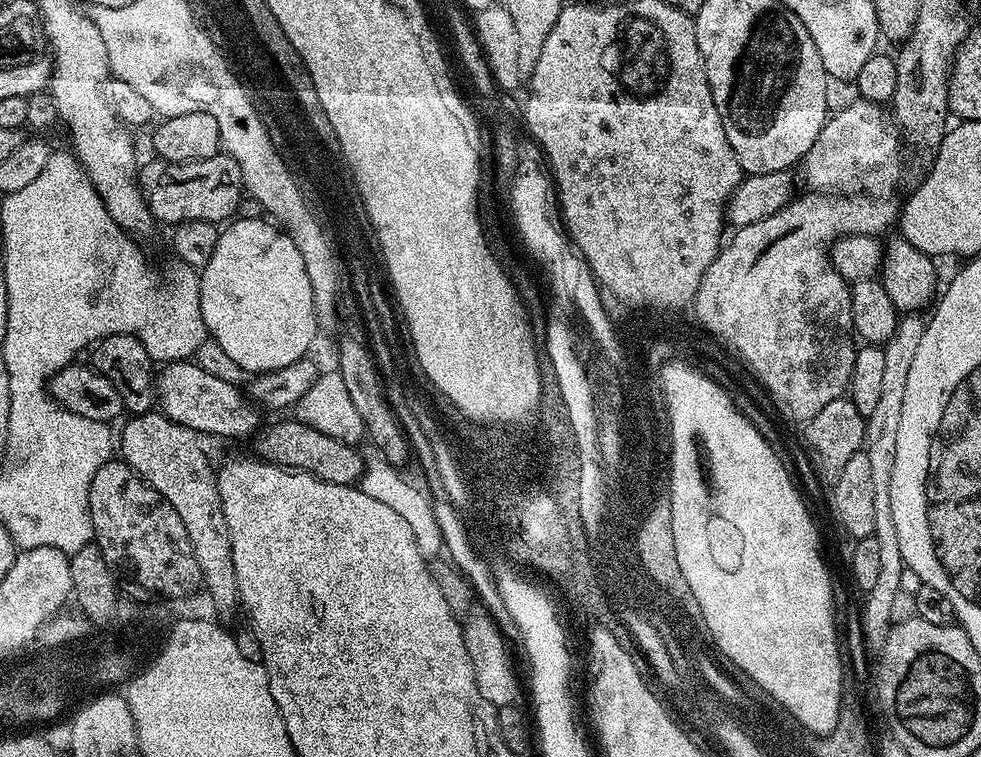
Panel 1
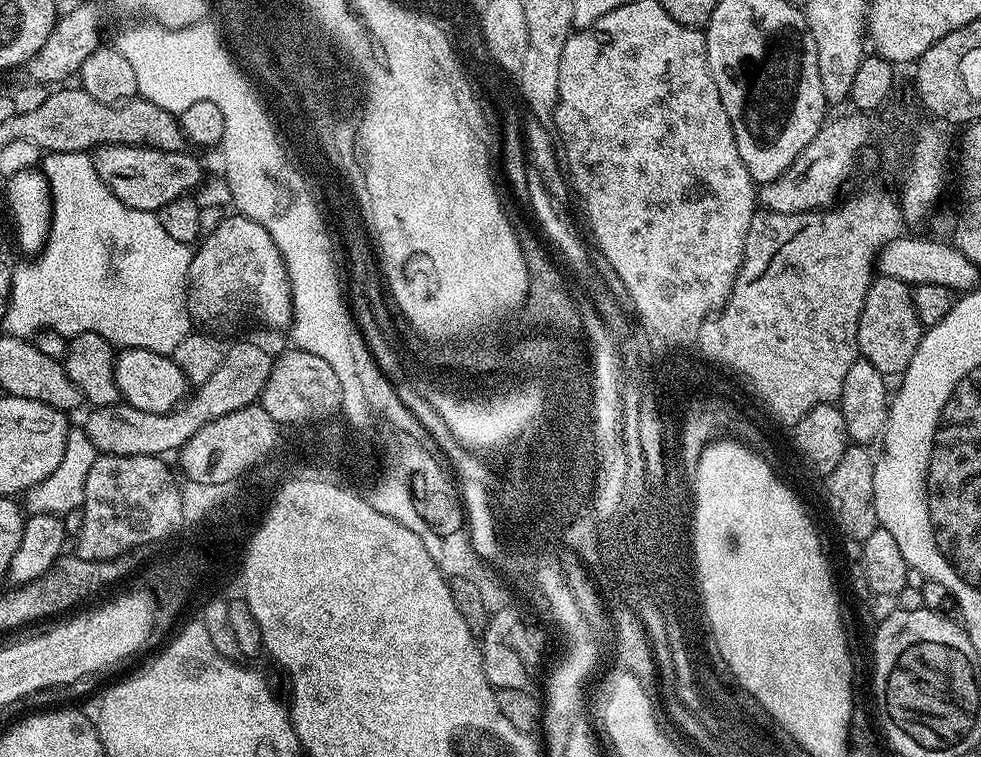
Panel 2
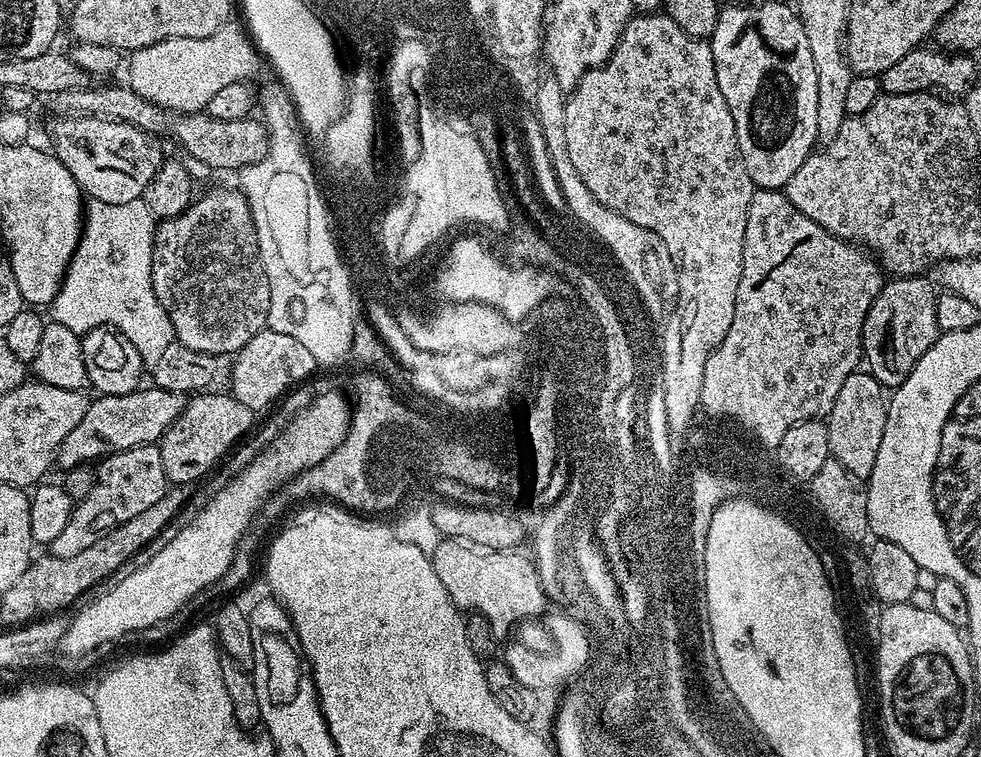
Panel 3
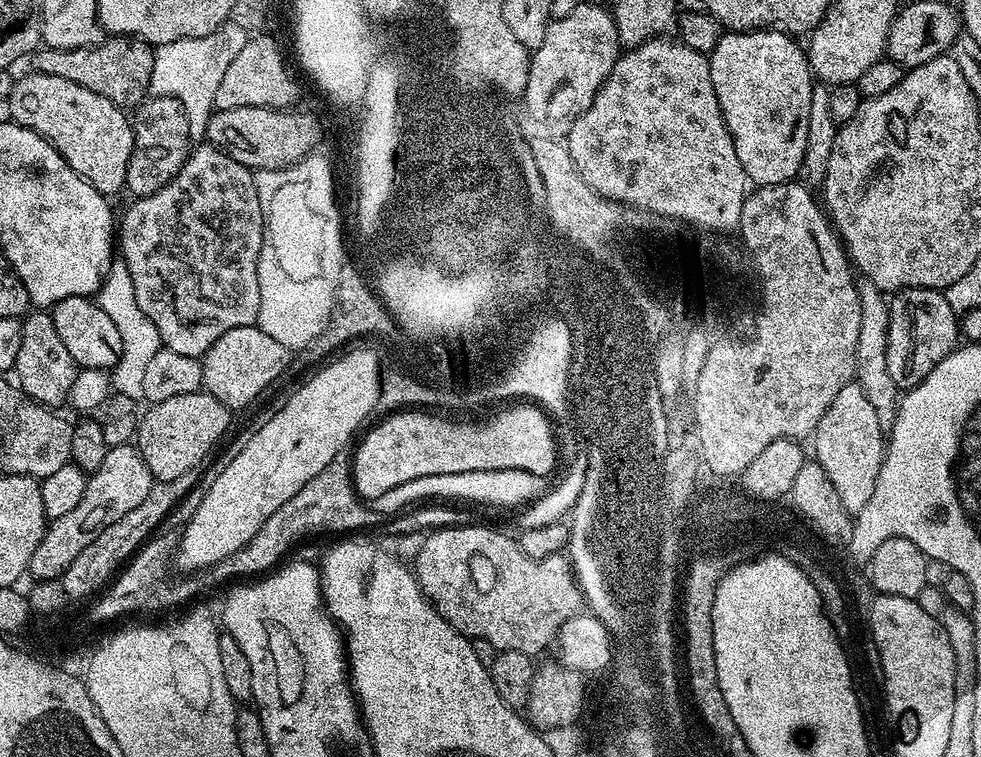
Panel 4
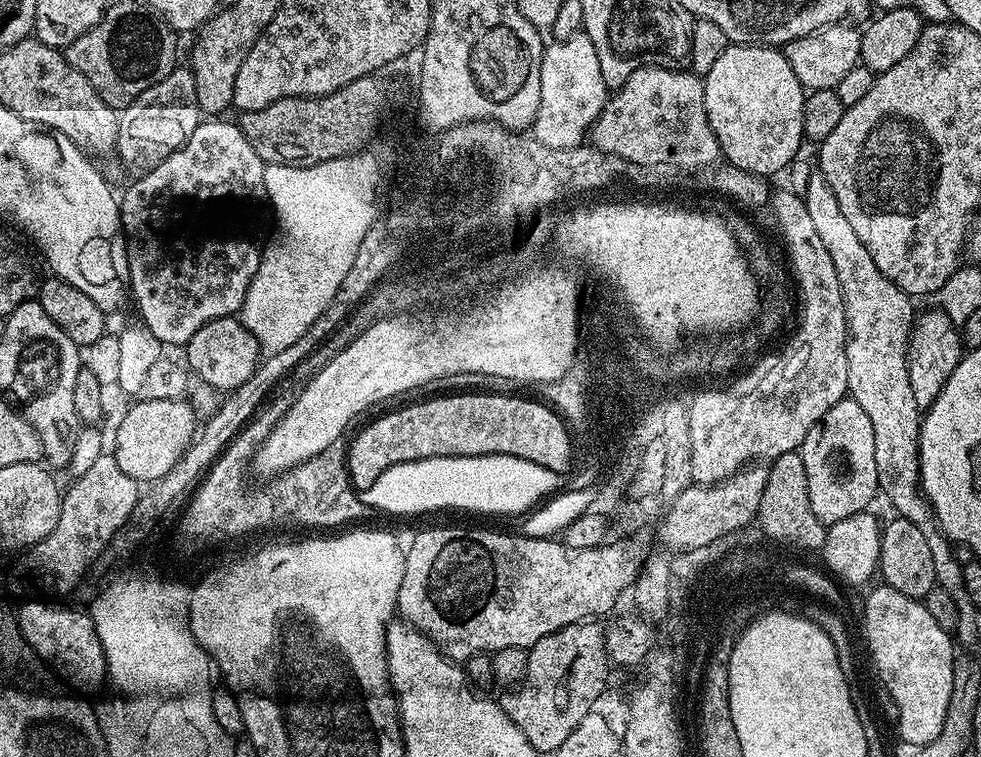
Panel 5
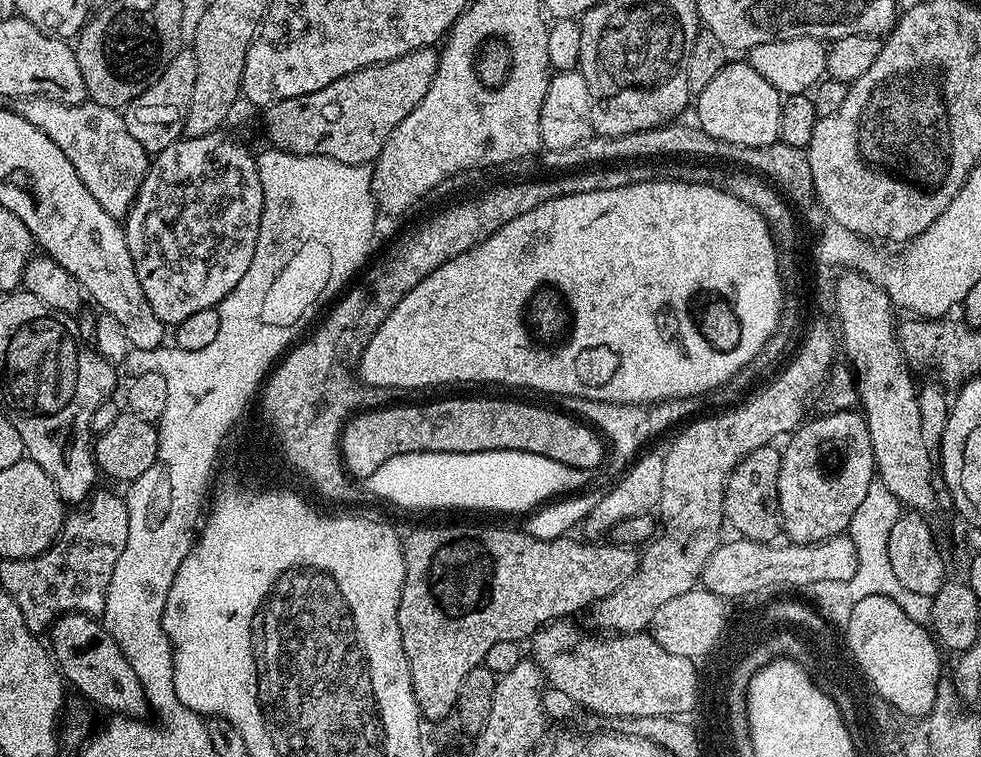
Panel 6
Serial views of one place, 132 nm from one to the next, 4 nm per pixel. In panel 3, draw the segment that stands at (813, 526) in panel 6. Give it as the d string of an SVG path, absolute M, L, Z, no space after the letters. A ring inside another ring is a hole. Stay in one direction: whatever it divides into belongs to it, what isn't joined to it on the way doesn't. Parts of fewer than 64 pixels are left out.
M868 370L852 372L850 378L842 382L842 390L838 390L838 398L834 398L834 406L828 411L826 423L831 459L838 461L857 481L867 481L872 475L887 417L886 388Z

